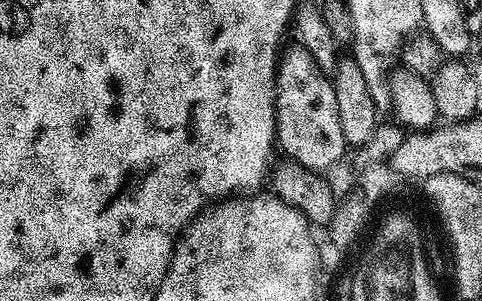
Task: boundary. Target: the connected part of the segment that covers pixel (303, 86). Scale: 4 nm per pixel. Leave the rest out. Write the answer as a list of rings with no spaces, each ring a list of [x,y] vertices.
[[[294,45],[279,56],[276,69],[276,143],[285,151],[287,158],[321,173],[328,170],[339,161],[346,150],[346,142],[342,133],[342,122],[339,121],[338,104],[335,100],[332,80],[323,69],[315,63],[314,57],[301,45]]]

